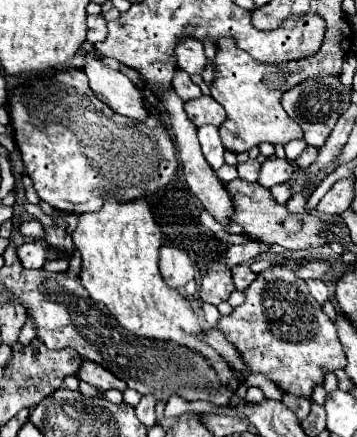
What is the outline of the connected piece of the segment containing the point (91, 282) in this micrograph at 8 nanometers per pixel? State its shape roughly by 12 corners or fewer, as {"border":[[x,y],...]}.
{"border":[[146,197],[78,215],[82,285],[124,329],[230,365],[158,271]]}

